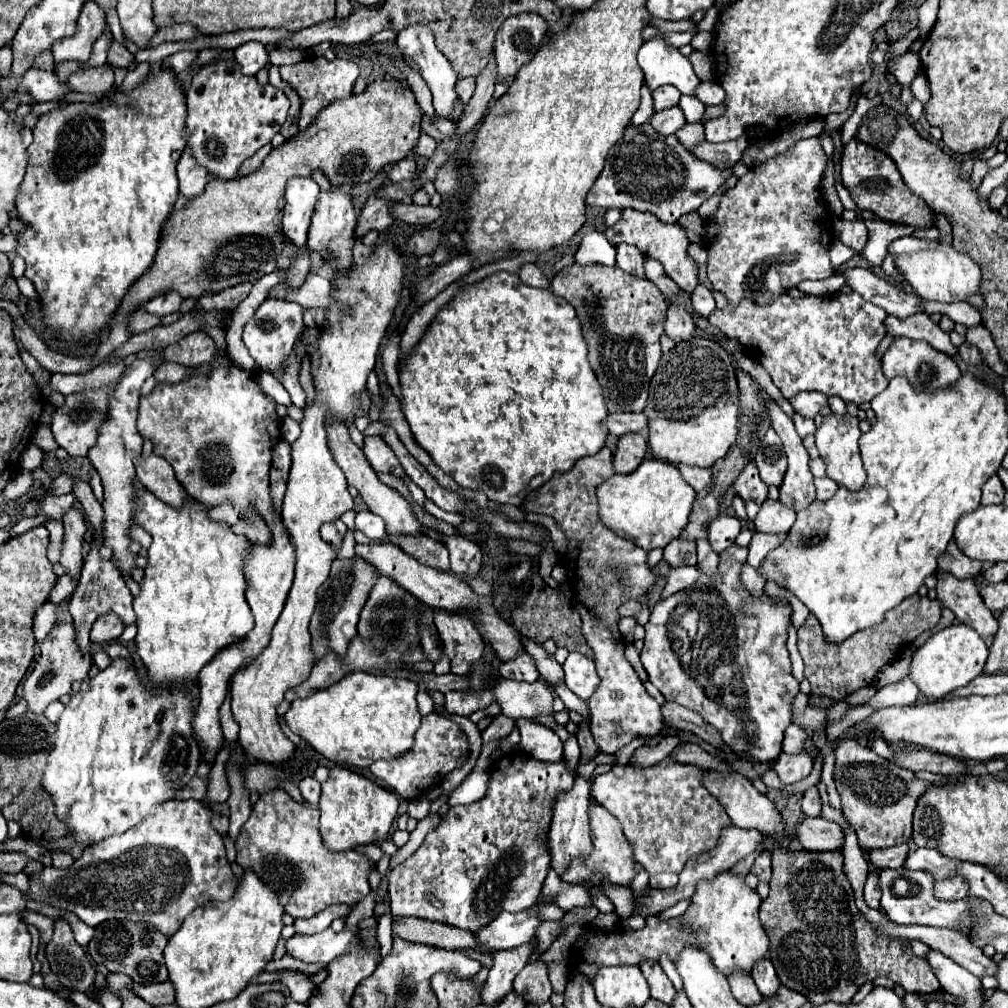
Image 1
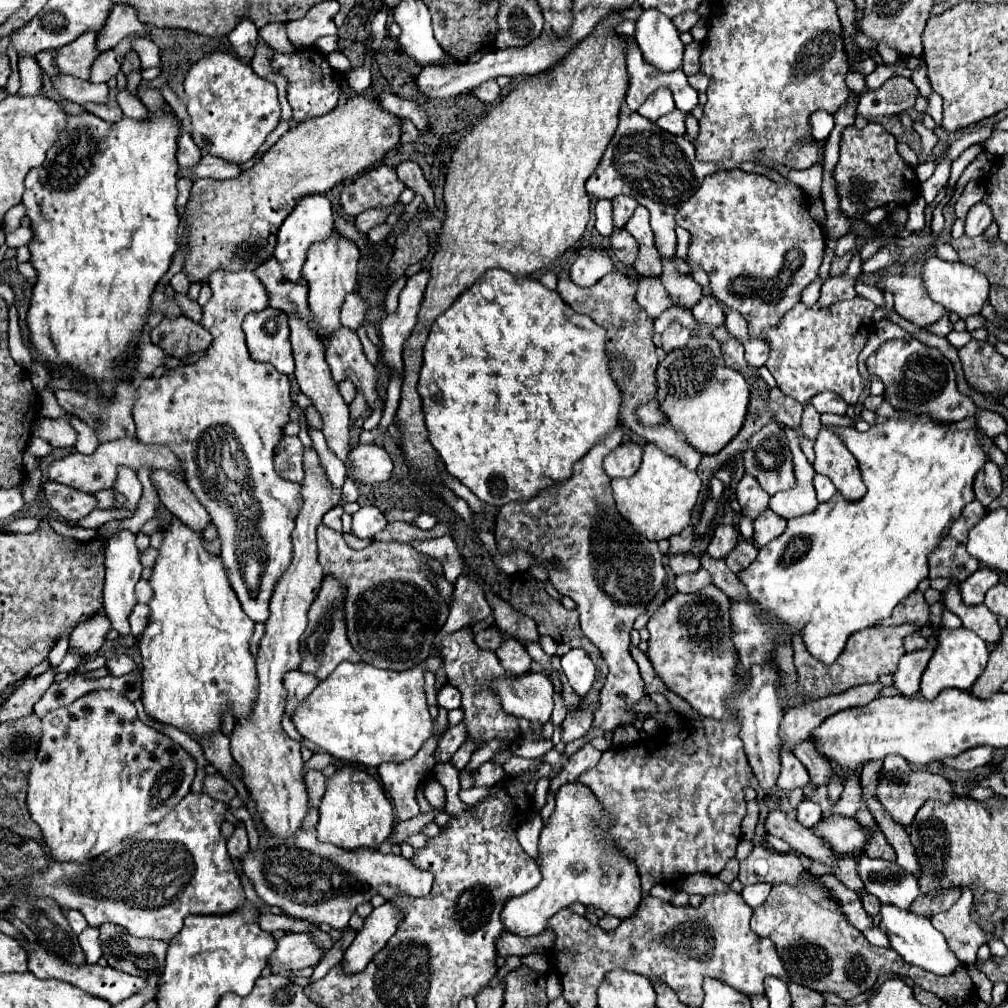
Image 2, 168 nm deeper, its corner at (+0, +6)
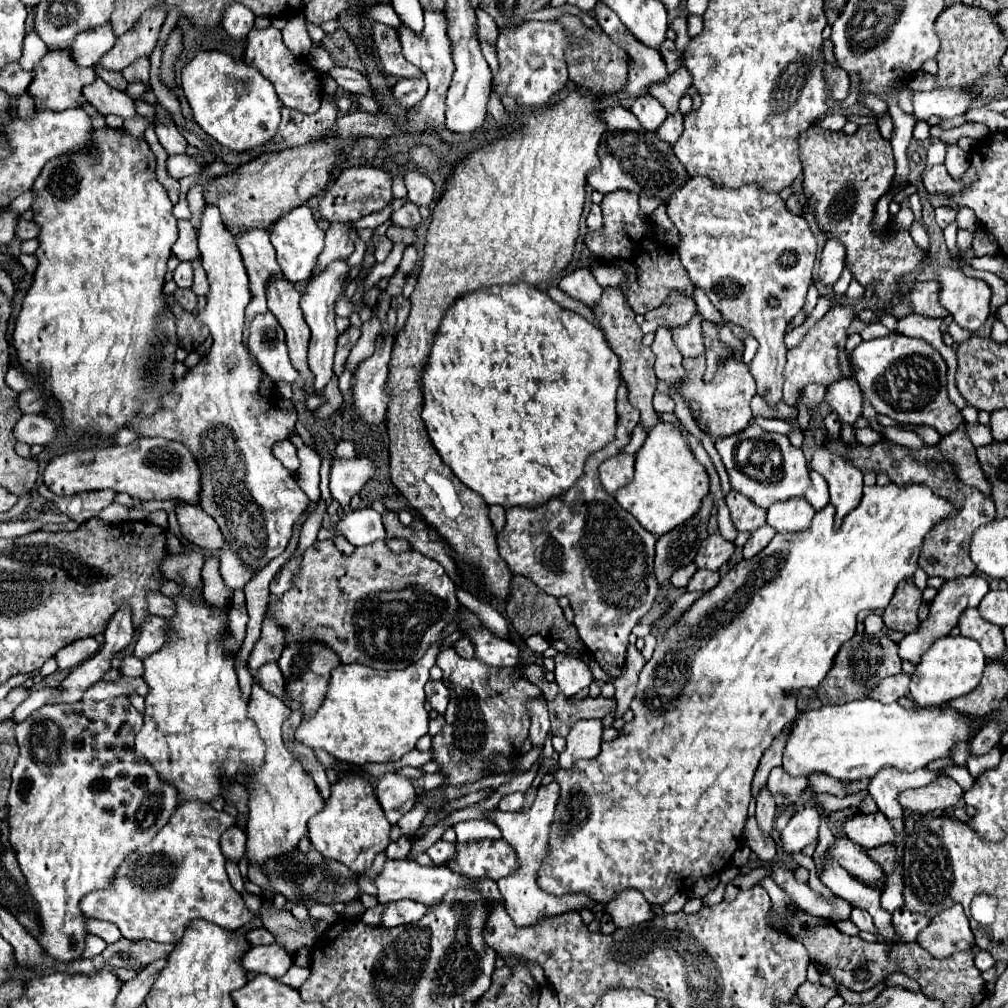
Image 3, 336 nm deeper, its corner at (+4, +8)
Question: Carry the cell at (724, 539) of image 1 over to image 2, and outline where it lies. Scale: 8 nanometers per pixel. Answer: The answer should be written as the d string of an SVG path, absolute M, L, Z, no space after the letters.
M721 524L721 526L717 526L717 530L713 534L713 540L707 548L707 554L713 558L723 558L735 548L737 540L739 540L739 532L729 524Z

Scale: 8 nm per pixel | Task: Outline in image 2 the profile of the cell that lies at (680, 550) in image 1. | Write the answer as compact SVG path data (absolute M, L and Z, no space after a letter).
M681 554L681 556L669 556L669 566L671 566L671 570L673 570L675 574L697 572L697 570L701 568L697 556L693 558L693 556L685 556L685 554Z

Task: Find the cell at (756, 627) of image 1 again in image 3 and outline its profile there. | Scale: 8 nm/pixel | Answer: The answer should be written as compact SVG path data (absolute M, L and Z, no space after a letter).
M763 788L761 794L757 796L757 824L759 824L759 830L765 834L765 836L775 836L775 830L773 830L773 820L775 820L775 814L777 814L777 806L773 802L773 798L769 796L769 790Z

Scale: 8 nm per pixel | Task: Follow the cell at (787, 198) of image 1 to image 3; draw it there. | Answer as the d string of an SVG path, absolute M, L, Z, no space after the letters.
M705 176L689 178L685 186L681 186L673 198L669 198L667 214L681 234L677 252L691 282L709 296L713 306L727 322L745 328L759 342L759 350L749 364L751 376L757 380L757 394L761 394L771 408L777 408L777 404L783 400L781 386L785 382L783 368L787 348L783 338L791 318L801 312L807 290L811 286L811 272L817 250L813 232L809 230L805 218L787 210L779 194L765 192L751 184L741 188L715 188L713 182Z

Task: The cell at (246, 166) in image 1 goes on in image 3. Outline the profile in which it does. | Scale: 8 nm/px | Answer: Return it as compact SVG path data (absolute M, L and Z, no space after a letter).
M173 154L167 158L167 172L171 178L181 180L189 174L195 174L197 170L199 170L199 166L197 166L195 158L191 158L187 154Z

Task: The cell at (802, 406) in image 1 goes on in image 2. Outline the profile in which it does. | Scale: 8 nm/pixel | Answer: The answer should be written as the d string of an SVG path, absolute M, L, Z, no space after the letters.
M819 392L817 396L813 396L813 400L809 400L809 404L813 404L813 408L823 414L823 412L833 412L833 414L845 414L847 404L841 400L841 396L833 394L833 392Z

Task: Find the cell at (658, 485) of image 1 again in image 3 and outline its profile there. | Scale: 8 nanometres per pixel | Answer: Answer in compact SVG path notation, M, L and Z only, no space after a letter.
M659 422L649 430L641 450L635 454L635 478L615 494L615 500L631 512L639 524L655 536L671 532L701 508L709 492L709 476L693 456L681 430L671 422Z

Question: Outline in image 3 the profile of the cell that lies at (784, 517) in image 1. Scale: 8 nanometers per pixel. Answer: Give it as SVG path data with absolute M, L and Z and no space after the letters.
M763 526L763 528L755 530L755 532L749 536L749 540L747 540L745 548L743 548L743 558L749 560L749 558L757 556L757 554L771 542L773 536L775 536L775 530L769 528L769 526Z

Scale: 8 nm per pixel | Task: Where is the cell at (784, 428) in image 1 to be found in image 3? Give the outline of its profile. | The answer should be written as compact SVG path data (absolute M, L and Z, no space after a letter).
M805 498L777 502L767 510L767 524L775 528L777 534L801 532L811 526L815 510Z

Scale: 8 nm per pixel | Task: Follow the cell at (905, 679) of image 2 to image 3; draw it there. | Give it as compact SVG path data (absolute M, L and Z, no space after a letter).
M961 576L961 578L955 578L955 580L945 580L945 584L939 588L939 594L935 596L935 600L931 604L929 618L923 620L915 632L907 634L899 642L899 656L901 656L901 660L909 660L913 664L919 664L921 656L925 654L925 650L935 640L947 636L951 632L951 628L957 626L957 620L959 620L959 616L961 616L961 612L965 608L977 608L987 592L989 592L989 586L987 586L985 578L981 578L981 576Z

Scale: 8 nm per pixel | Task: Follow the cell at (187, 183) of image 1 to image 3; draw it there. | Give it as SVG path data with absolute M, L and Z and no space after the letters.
M157 116L155 118L155 132L161 142L161 146L167 150L167 154L183 154L187 148L187 140L175 126L175 122L169 116Z

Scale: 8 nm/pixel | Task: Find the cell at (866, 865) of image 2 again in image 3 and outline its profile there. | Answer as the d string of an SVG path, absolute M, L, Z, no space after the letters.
M837 836L827 852L831 858L837 858L837 862L841 862L841 866L845 866L845 870L849 870L849 874L853 874L855 878L875 882L881 882L885 878L881 866L877 866L861 846L845 836Z

